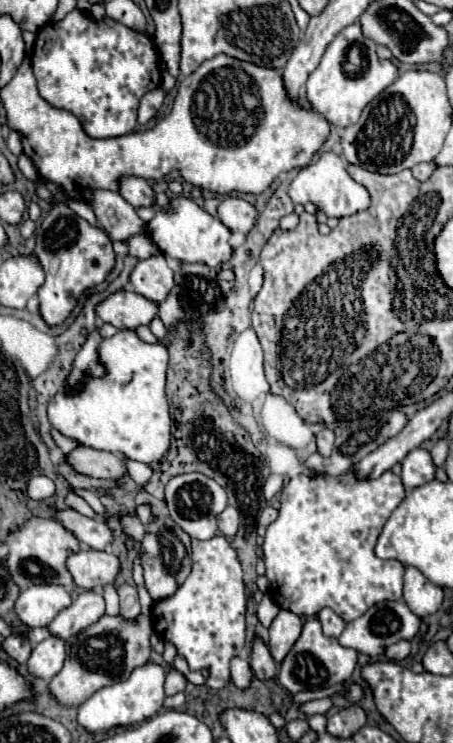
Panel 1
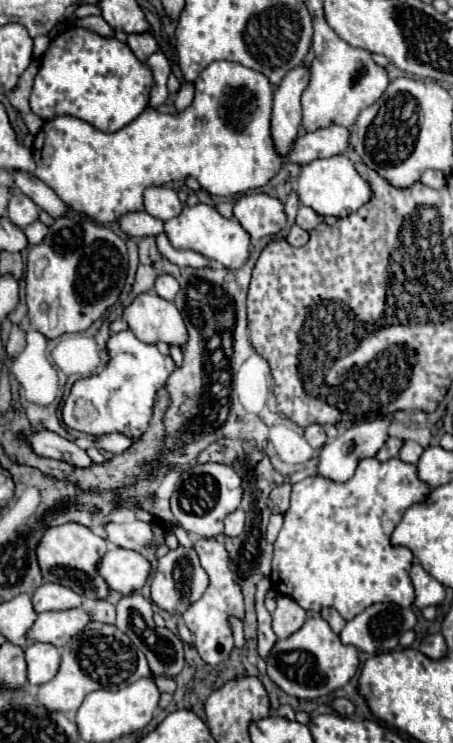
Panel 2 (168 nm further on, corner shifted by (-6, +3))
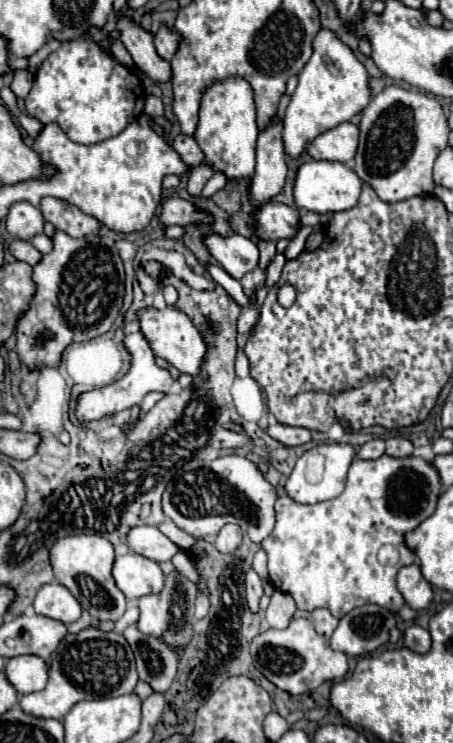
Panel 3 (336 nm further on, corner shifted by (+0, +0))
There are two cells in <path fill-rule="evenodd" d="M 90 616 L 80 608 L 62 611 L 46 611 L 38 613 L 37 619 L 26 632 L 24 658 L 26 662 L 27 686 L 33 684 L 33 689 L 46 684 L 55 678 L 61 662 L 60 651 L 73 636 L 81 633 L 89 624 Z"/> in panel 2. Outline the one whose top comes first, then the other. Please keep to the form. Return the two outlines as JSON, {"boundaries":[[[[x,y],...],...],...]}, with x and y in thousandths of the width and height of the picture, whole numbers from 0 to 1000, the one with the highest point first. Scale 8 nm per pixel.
{"boundaries":[[[[177,818],[84,825],[82,833],[57,851],[55,871],[86,864],[141,871],[161,856],[179,852],[196,840],[199,829]]],[[[79,864],[53,871],[60,923],[73,927],[121,913],[135,891],[132,873],[113,867]]]]}

